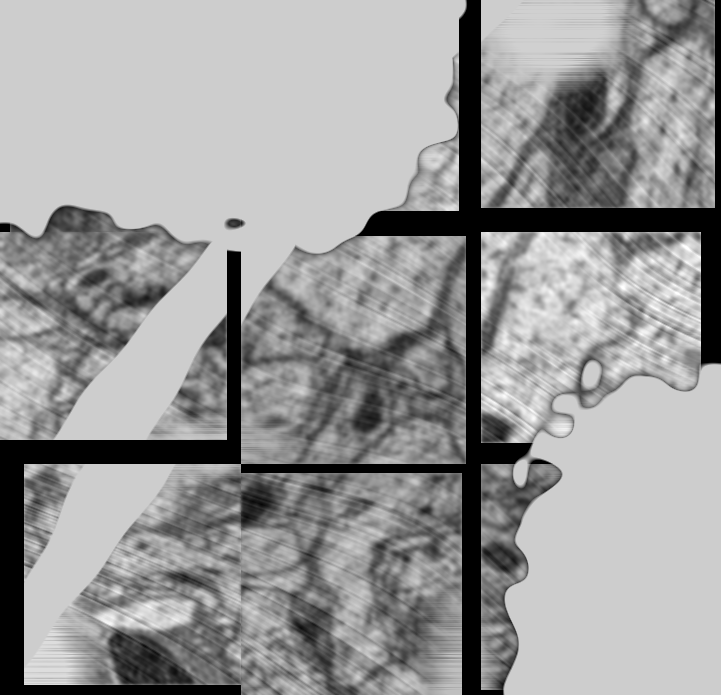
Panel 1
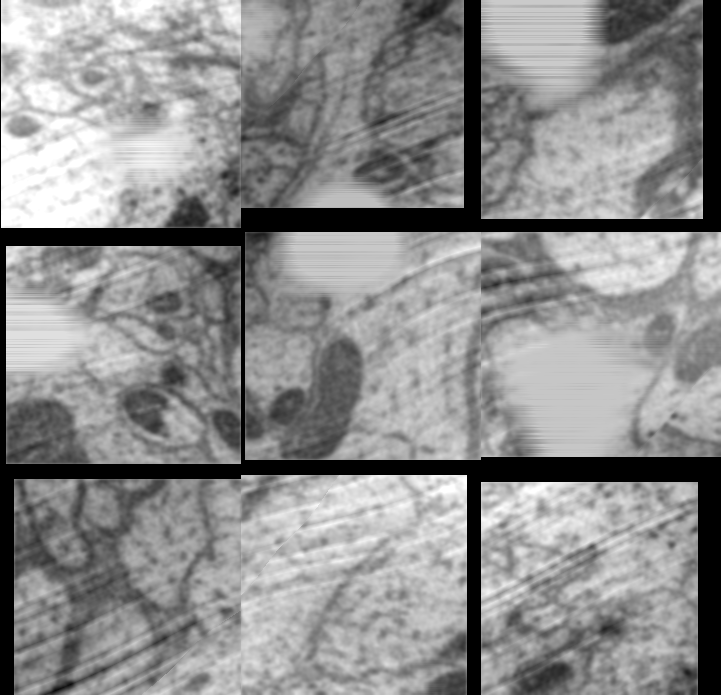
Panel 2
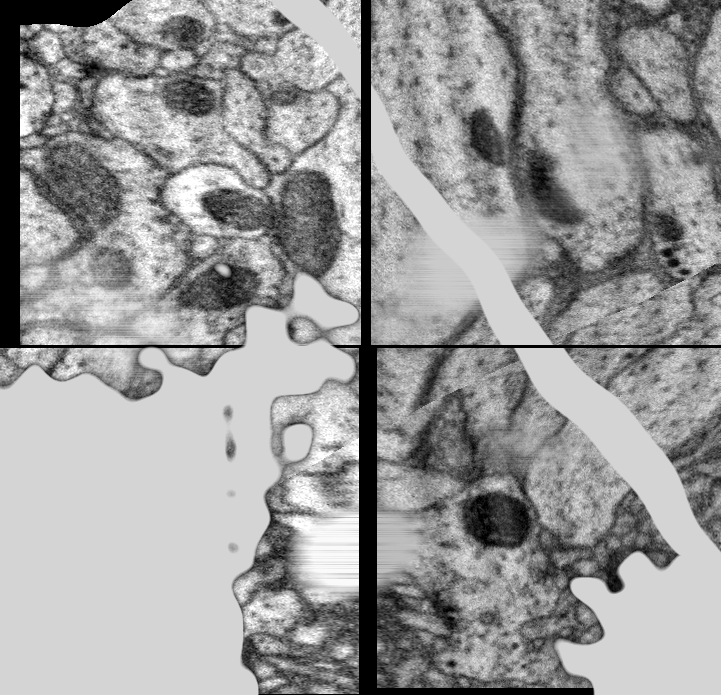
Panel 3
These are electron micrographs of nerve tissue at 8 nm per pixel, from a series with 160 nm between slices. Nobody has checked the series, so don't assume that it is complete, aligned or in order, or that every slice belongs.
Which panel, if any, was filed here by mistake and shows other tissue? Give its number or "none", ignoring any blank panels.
none

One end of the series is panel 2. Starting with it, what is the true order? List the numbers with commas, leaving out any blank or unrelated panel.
2, 1, 3

